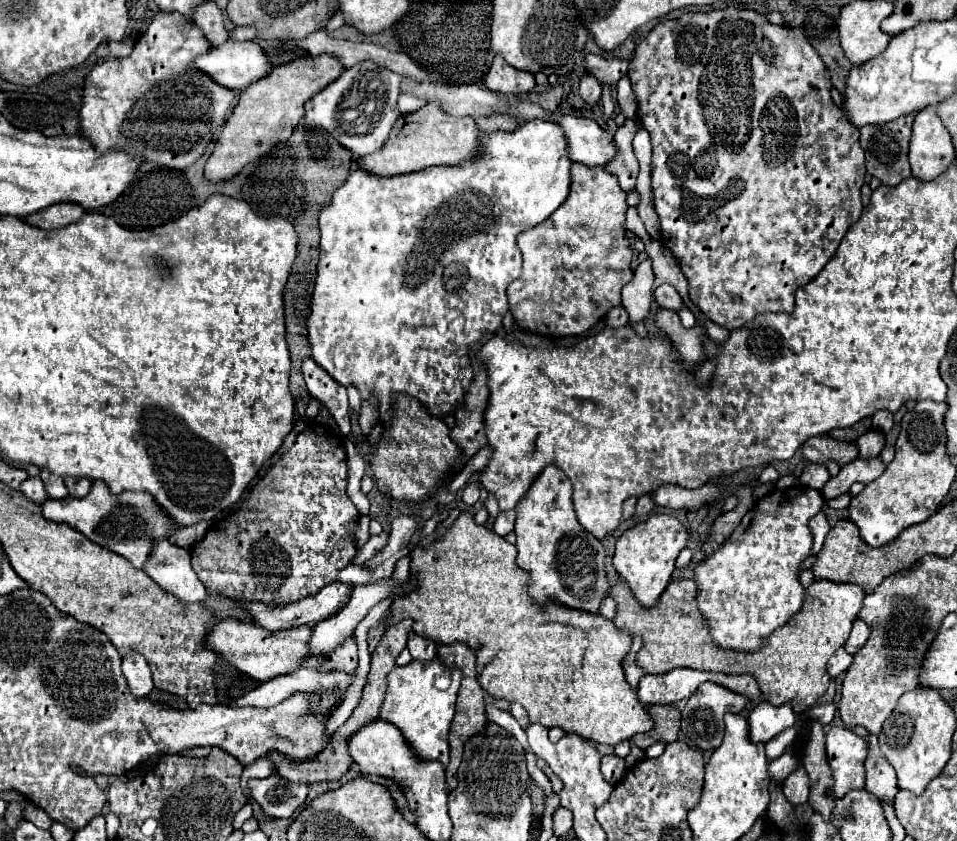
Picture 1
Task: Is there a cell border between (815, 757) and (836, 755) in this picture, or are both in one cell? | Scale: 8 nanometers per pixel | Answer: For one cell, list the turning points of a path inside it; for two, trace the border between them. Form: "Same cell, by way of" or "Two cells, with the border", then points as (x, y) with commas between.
Two cells, with the border (827, 731), (826, 756), (828, 766), (830, 766), (832, 771), (832, 778), (834, 779), (833, 789), (834, 796), (836, 798)

